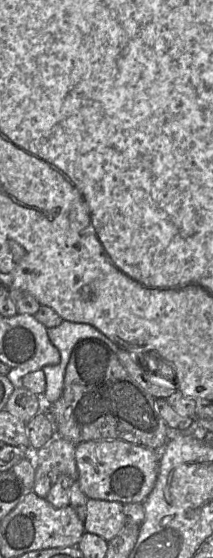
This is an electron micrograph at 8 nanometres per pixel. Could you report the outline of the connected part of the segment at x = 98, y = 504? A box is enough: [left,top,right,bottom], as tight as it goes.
[83,498,126,542]

